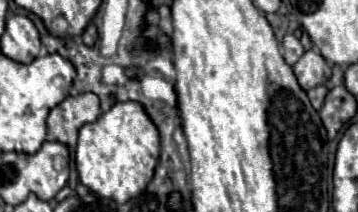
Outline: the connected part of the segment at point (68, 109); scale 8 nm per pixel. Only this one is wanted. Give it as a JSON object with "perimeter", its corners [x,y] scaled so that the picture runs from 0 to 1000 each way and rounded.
{"perimeter":[[[240,434],[218,453],[190,453],[156,509],[145,509],[128,557],[134,660],[156,660],[207,698],[218,660],[218,613],[235,585],[263,575],[274,547],[279,547],[279,472],[268,443]]]}

